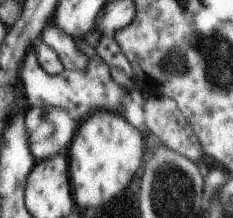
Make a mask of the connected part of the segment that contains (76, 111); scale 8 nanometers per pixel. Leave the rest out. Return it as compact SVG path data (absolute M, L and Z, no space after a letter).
M33 48L29 49L24 57L24 65L20 69L20 81L28 99L28 107L61 107L69 111L71 117L79 123L91 115L91 107L93 111L103 109L121 113L124 109L121 103L124 93L131 93L113 79L108 65L97 54L89 52L86 69L87 71L69 70L62 75L50 76L38 62L36 51Z

